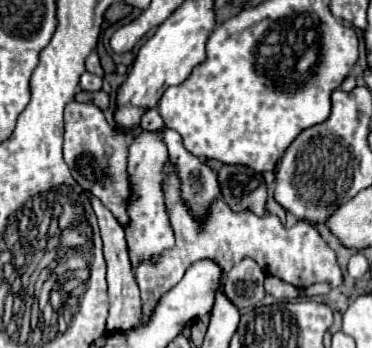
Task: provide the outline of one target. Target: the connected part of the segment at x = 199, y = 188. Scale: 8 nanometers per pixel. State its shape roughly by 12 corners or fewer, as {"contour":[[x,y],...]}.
{"contour":[[176,131],[164,139],[182,195],[194,207],[220,199],[214,169],[188,153]]}

